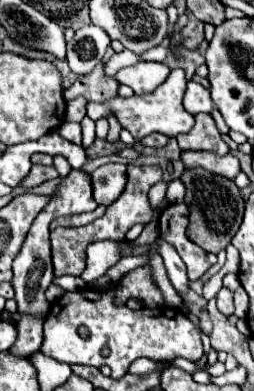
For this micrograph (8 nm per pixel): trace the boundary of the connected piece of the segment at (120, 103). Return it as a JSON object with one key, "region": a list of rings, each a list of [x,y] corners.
{"region":[[[172,69],[168,79],[154,93],[132,95],[128,99],[114,97],[108,103],[88,103],[88,115],[90,115],[90,119],[96,121],[100,117],[106,117],[112,111],[116,115],[116,119],[120,121],[120,125],[126,127],[134,135],[136,141],[140,141],[142,137],[146,137],[150,133],[164,133],[168,137],[176,137],[180,133],[188,133],[194,127],[194,115],[188,113],[182,105],[186,83],[188,81],[186,81],[184,69]]]}

